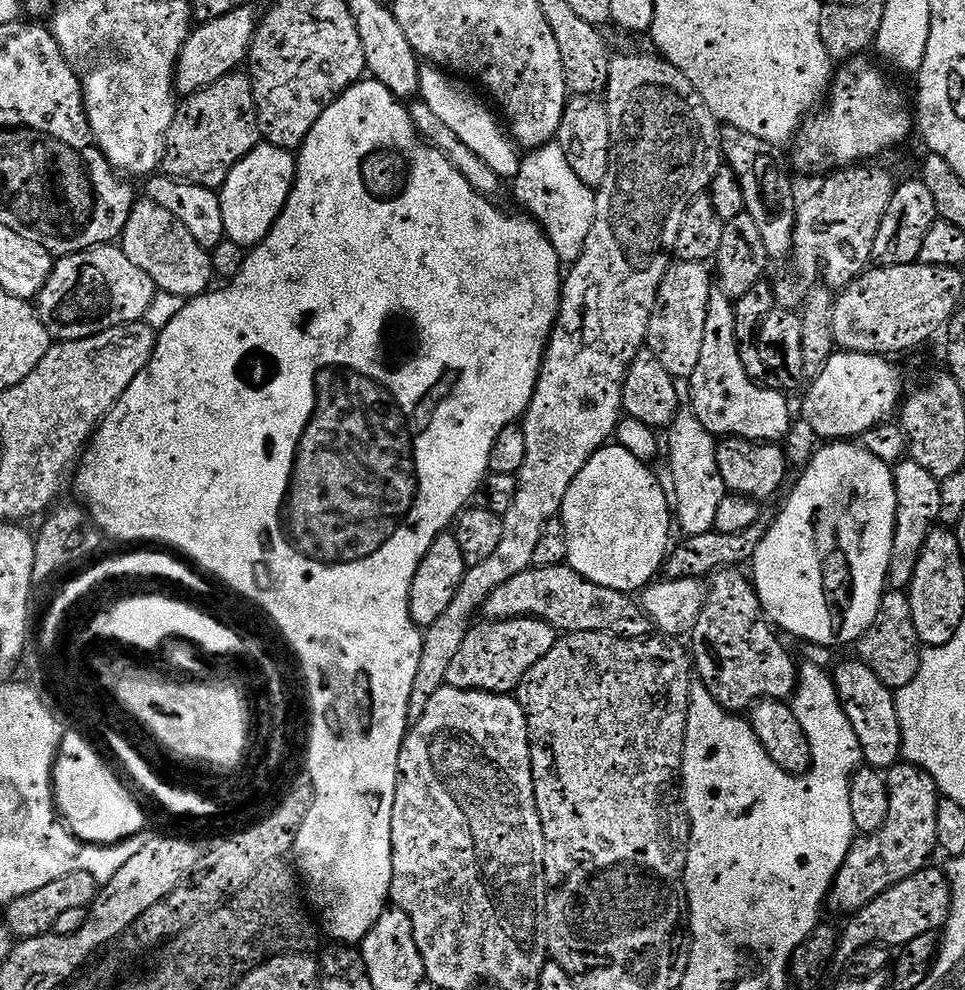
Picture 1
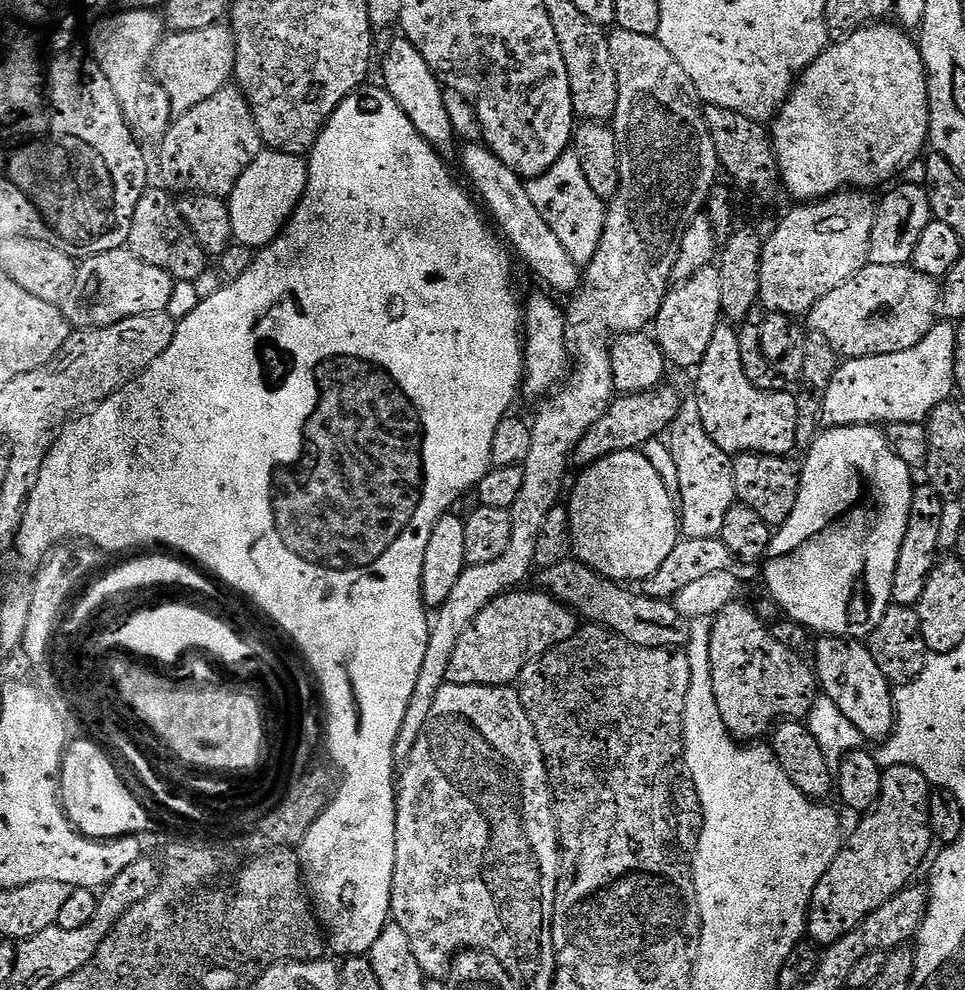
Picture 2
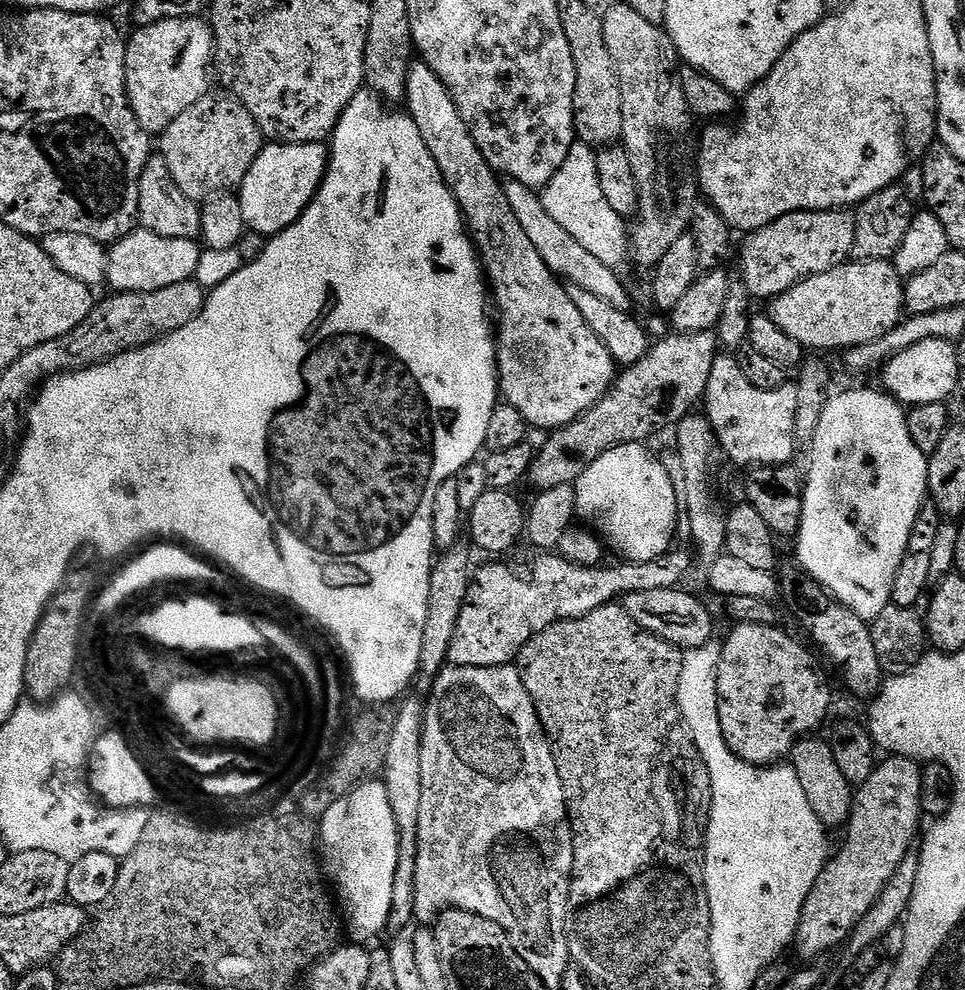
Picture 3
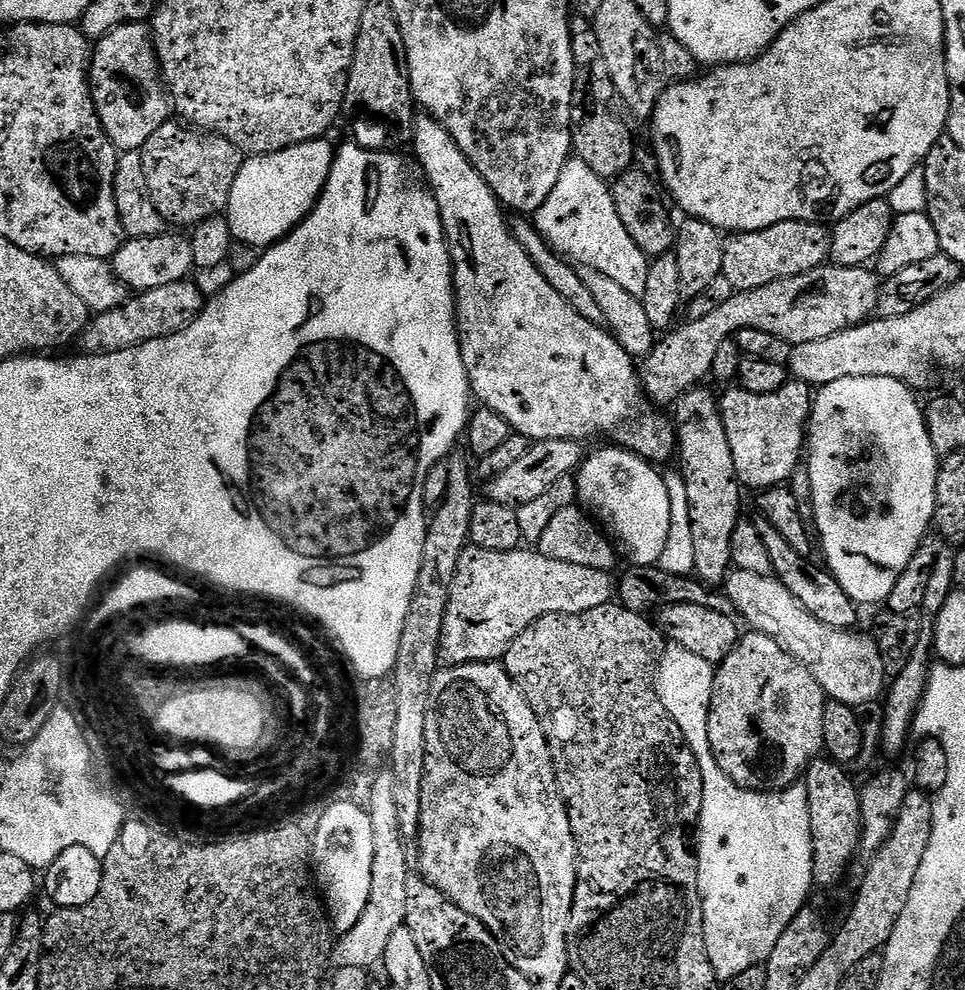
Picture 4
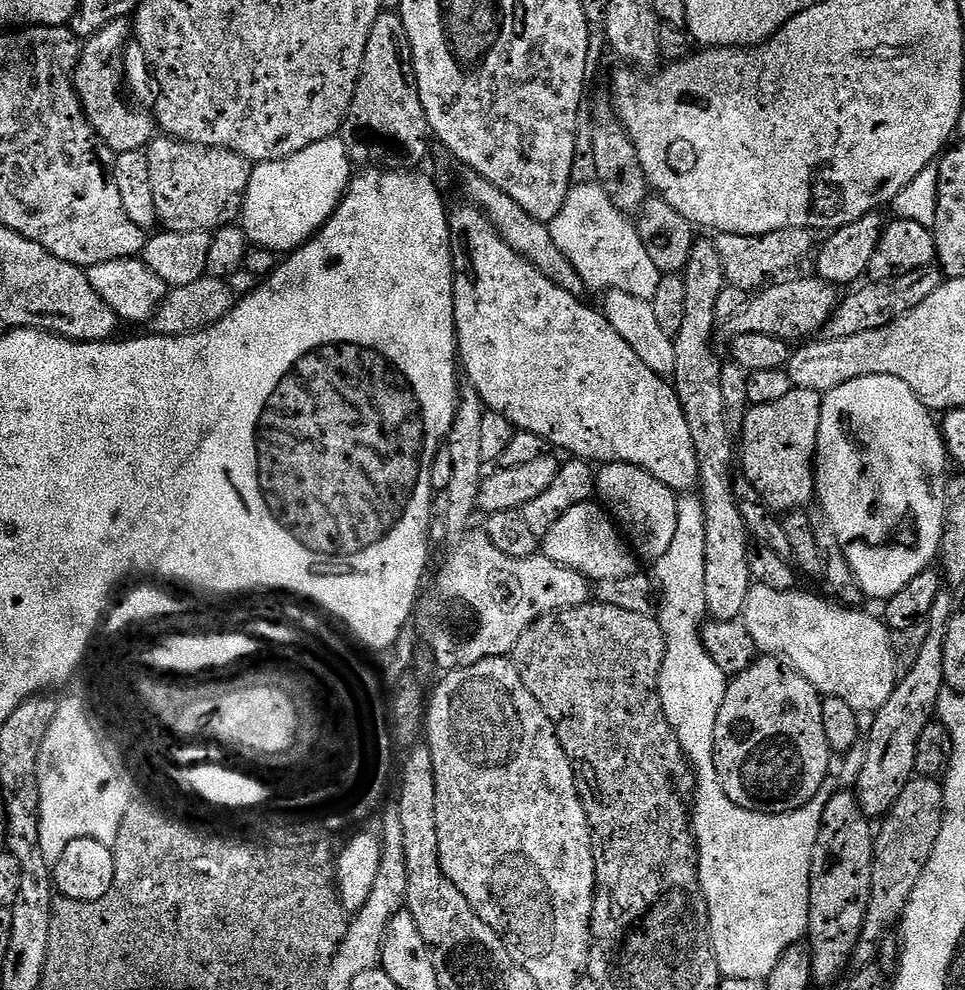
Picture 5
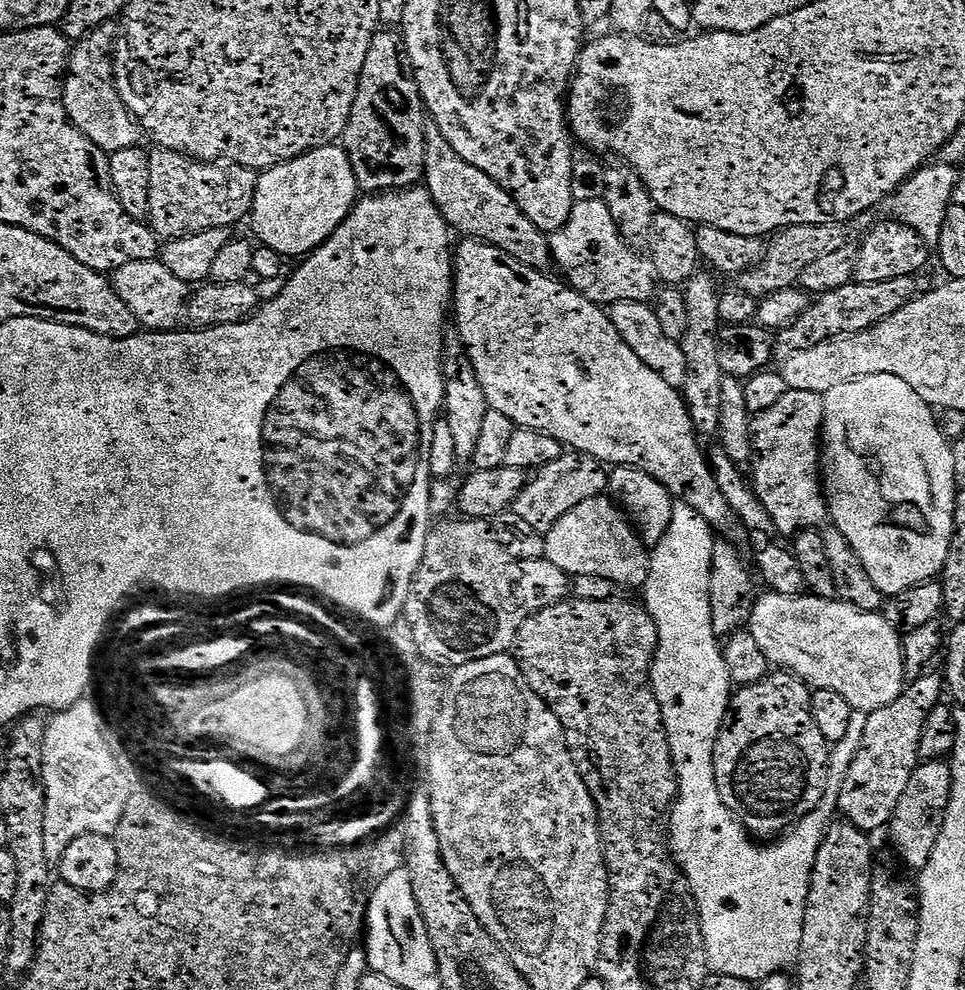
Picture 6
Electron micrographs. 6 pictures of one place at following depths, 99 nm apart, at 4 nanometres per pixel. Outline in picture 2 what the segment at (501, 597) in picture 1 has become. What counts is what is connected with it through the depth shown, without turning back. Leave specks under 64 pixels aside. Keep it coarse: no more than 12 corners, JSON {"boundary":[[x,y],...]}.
{"boundary":[[579,562],[551,595],[639,648],[683,649],[675,603],[627,592]]}

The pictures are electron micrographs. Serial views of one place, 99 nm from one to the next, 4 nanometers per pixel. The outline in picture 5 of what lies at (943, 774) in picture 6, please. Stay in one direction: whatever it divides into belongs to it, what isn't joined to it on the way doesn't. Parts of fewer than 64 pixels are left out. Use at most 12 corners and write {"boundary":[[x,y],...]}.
{"boundary":[[907,784],[875,835],[853,952],[869,965],[933,853],[943,785]]}

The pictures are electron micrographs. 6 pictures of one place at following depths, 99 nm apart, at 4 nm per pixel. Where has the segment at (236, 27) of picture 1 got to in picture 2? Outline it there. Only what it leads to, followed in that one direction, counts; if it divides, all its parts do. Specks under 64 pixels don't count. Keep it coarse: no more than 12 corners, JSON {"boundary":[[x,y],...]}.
{"boundary":[[227,23],[176,32],[150,75],[173,113],[206,102],[233,79]]}

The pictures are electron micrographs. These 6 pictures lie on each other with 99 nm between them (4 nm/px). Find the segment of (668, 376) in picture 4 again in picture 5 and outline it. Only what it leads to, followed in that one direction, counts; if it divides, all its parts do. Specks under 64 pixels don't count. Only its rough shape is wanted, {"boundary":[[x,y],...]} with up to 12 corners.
{"boundary":[[812,274],[757,291],[722,324],[725,337],[815,337],[837,285]]}

